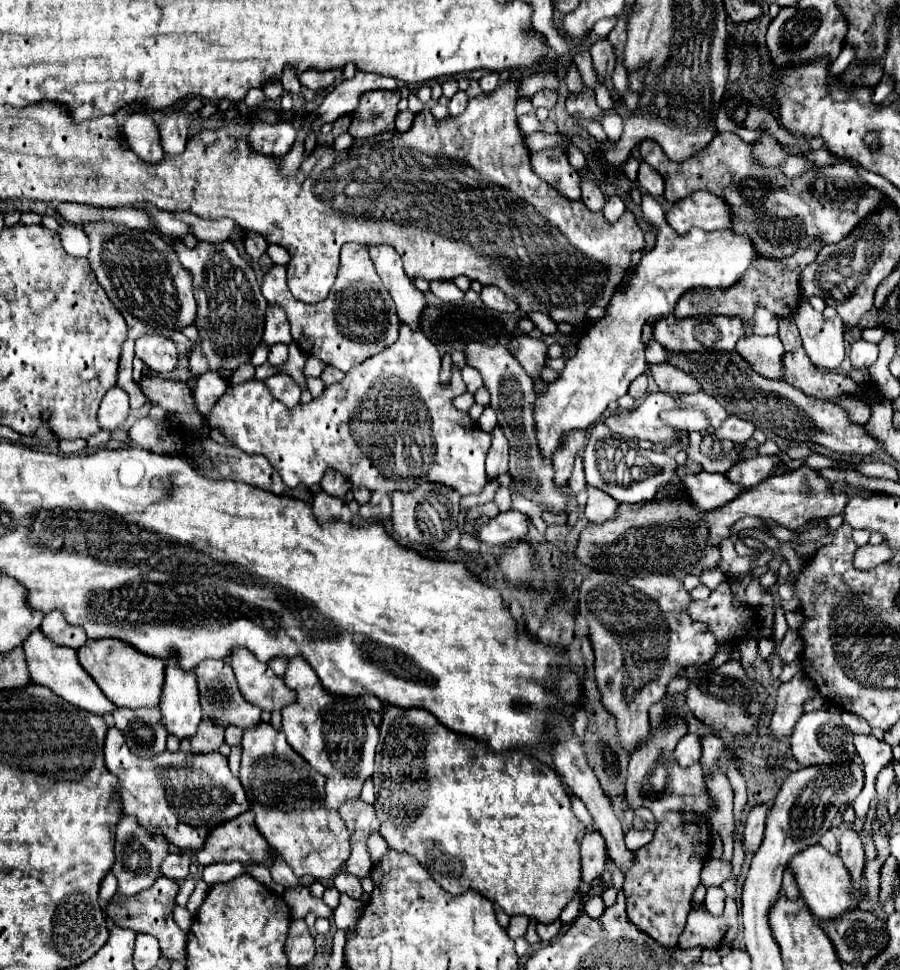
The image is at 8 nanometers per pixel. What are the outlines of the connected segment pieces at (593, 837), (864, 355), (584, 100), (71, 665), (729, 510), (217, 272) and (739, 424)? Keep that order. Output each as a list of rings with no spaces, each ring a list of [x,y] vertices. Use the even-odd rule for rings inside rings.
[[[599,830],[589,832],[581,842],[581,862],[583,862],[583,882],[591,882],[603,872],[605,864],[605,842]]]
[[[857,340],[857,342],[851,344],[849,358],[851,358],[851,366],[853,368],[865,370],[877,360],[877,344],[871,344],[871,342],[865,342],[865,340]]]
[[[583,88],[577,94],[569,94],[567,96],[567,112],[579,114],[589,120],[599,120],[599,116],[603,114],[603,110],[597,108],[597,104],[595,104],[595,94],[591,88]]]
[[[39,630],[33,632],[33,636],[29,636],[29,640],[25,640],[23,650],[27,656],[27,668],[31,672],[33,684],[47,686],[57,696],[61,696],[65,702],[69,702],[81,710],[87,710],[91,714],[103,716],[107,712],[115,712],[117,706],[101,694],[101,688],[97,688],[95,680],[91,676],[87,676],[85,668],[81,668],[81,664],[77,660],[77,652],[73,652],[71,648],[57,648],[57,644],[53,644],[49,638],[45,638]]]
[[[801,466],[795,472],[785,472],[785,474],[779,474],[779,476],[769,476],[765,482],[753,486],[751,490],[741,492],[729,504],[725,504],[721,508],[715,508],[715,510],[703,512],[701,514],[701,522],[709,530],[709,544],[719,548],[721,540],[731,536],[733,524],[737,520],[745,518],[745,516],[759,516],[763,520],[775,520],[777,524],[781,524],[781,526],[785,526],[789,530],[799,530],[811,518],[841,514],[845,504],[847,504],[847,498],[845,496],[833,496],[829,492],[829,484],[823,478],[819,478],[819,474],[815,470],[811,470],[807,466]]]
[[[181,240],[175,242],[175,252],[185,270],[193,276],[195,298],[197,298],[197,320],[195,328],[199,338],[189,348],[189,372],[197,378],[205,372],[237,370],[241,364],[251,360],[253,350],[263,340],[267,300],[261,294],[259,282],[253,268],[245,258],[239,256],[231,242],[223,244],[197,244],[189,250]]]
[[[729,416],[715,432],[713,432],[713,438],[717,442],[723,442],[723,440],[731,440],[735,444],[743,444],[747,442],[751,436],[753,436],[753,424],[749,424],[747,420],[741,420],[737,416]]]

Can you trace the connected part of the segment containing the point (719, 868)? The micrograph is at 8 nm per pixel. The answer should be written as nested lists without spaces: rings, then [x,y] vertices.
[[[709,860],[701,870],[701,884],[721,886],[721,882],[729,876],[729,872],[731,872],[731,864],[723,860]]]

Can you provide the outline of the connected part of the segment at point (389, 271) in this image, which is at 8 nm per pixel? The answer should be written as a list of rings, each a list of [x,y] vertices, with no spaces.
[[[377,246],[369,248],[371,260],[377,268],[379,278],[383,280],[383,286],[389,290],[395,306],[397,306],[397,316],[403,324],[407,324],[413,330],[421,328],[423,312],[427,308],[427,300],[423,292],[419,292],[413,284],[411,278],[405,276],[401,258],[397,252],[389,246]]]

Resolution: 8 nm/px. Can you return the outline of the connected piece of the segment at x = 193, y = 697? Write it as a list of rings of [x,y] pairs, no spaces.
[[[175,658],[167,660],[165,692],[161,696],[161,724],[179,740],[193,738],[201,722],[199,692],[193,672],[185,672],[177,666]]]

